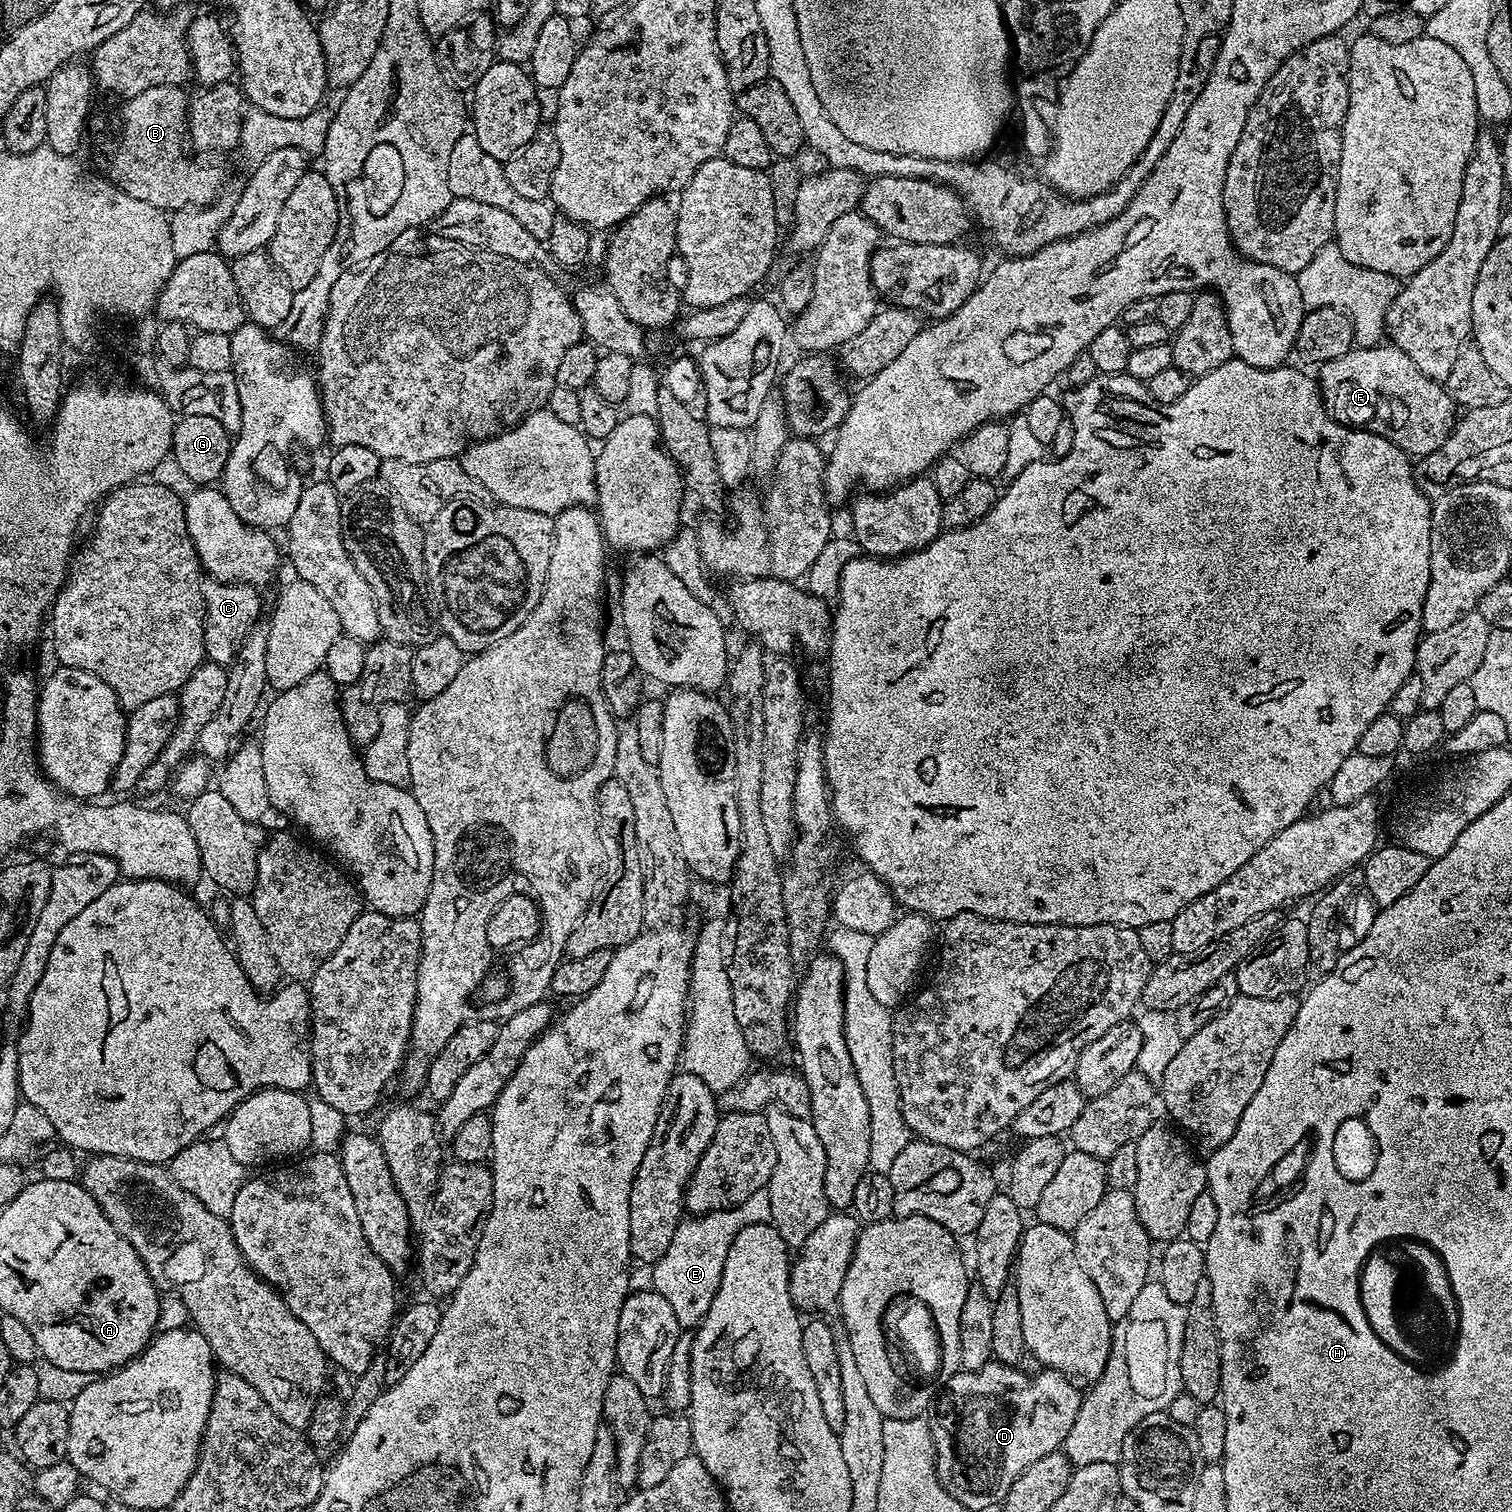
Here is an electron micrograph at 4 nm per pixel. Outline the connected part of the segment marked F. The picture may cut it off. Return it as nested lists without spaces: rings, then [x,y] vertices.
[[[1354,346],[1342,358],[1334,358],[1334,362],[1319,365],[1318,383],[1320,398],[1324,401],[1324,409],[1338,423],[1351,426],[1357,430],[1373,432],[1375,436],[1394,442],[1410,458],[1419,458],[1426,454],[1434,454],[1446,442],[1453,428],[1458,423],[1458,405],[1448,393],[1441,381],[1432,380],[1401,348],[1395,346],[1377,346],[1361,348]]]

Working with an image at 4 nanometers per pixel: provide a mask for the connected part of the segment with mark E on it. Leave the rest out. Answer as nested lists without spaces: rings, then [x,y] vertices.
[[[762,1191],[750,1194],[750,1198],[746,1198],[746,1202],[742,1202],[737,1208],[705,1212],[695,1218],[688,1218],[692,1220],[685,1219],[678,1226],[674,1234],[674,1242],[666,1246],[666,1254],[662,1254],[662,1258],[651,1265],[650,1272],[652,1272],[651,1287],[662,1298],[666,1298],[666,1302],[670,1302],[670,1307],[674,1310],[674,1318],[678,1318],[681,1329],[695,1329],[703,1322],[704,1316],[710,1310],[710,1302],[714,1302],[714,1294],[722,1282],[722,1270],[726,1266],[726,1254],[730,1250],[732,1239],[746,1226],[765,1223],[771,1215],[768,1193]]]

